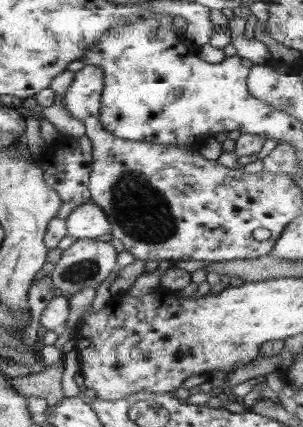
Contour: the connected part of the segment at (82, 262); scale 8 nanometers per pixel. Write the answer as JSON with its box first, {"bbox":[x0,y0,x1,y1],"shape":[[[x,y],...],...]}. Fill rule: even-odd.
{"bbox":[48,239,119,297],"shape":[[[77,239],[69,248],[62,251],[60,260],[52,268],[49,268],[48,274],[52,278],[52,284],[68,297],[84,288],[92,287],[95,289],[111,272],[119,267],[117,264],[117,250],[109,241]]]}

